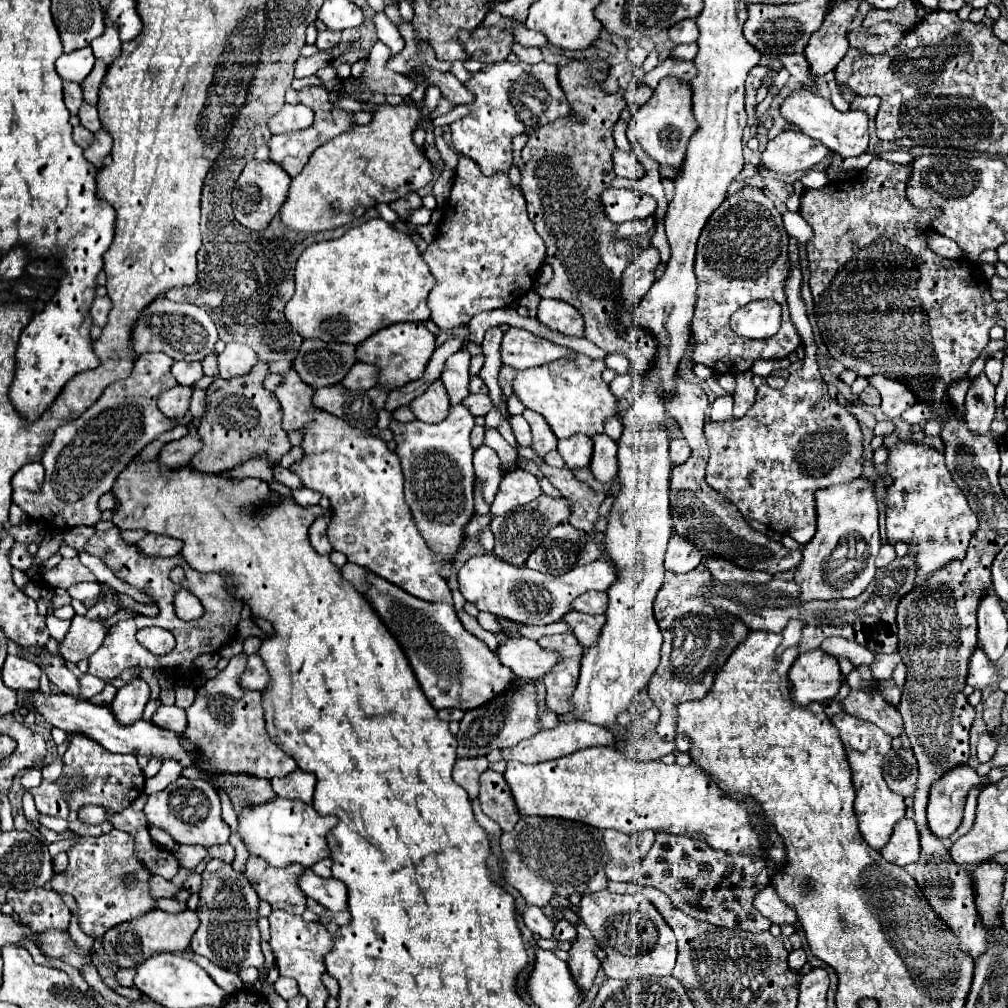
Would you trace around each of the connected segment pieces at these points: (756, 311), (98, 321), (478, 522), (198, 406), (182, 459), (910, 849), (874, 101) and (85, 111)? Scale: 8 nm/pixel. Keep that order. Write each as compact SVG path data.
M754 300L732 314L730 326L739 336L766 339L778 332L781 326L781 306L772 300Z
M104 296L104 298L96 298L96 300L92 302L90 316L92 316L92 320L94 320L94 324L96 324L96 326L100 326L100 328L102 328L102 326L106 324L106 318L108 318L110 308L112 308L112 302L110 302L110 298L108 298L108 296Z
M488 514L488 516L474 516L470 522L468 522L468 526L466 526L466 530L464 530L464 539L466 537L480 538L480 528L484 526L484 524L488 524L492 520L492 514Z
M194 390L194 394L192 394L192 402L190 402L190 410L188 412L192 414L194 420L202 418L202 414L204 414L204 396L206 396L204 390Z
M184 436L180 440L174 440L174 442L168 442L164 444L166 448L162 448L160 452L160 464L166 466L166 468L182 468L186 464L190 464L190 458L192 454L196 454L200 450L200 436Z
M904 816L900 822L896 822L892 838L888 840L888 844L884 846L884 850L880 850L880 854L884 856L884 860L898 864L898 866L906 866L918 860L918 830L912 818Z
M876 96L854 98L854 100L850 102L850 108L852 108L852 110L866 110L870 118L874 118L874 116L876 116L876 112L878 112L878 106L880 106L880 98L876 98Z
M82 102L80 106L80 112L78 112L78 118L80 118L80 124L92 132L98 132L100 130L100 120L98 120L98 108L90 102Z

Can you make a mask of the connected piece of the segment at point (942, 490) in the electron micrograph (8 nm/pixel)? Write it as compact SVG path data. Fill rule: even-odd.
M896 434L886 436L884 444L890 448L886 462L888 474L894 476L886 494L886 534L890 544L906 542L914 546L918 556L918 584L952 558L964 558L968 540L978 528L978 518L952 480L944 464L944 454L926 444L900 442Z

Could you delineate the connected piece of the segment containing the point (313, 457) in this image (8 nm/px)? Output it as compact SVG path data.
M296 370L284 372L284 382L274 394L284 410L284 430L306 430L302 440L306 456L292 466L292 472L300 476L306 488L330 500L334 516L328 524L328 540L332 548L420 600L452 604L450 588L438 574L440 562L424 544L404 502L398 456L380 438L360 432L328 412L318 412L312 406L314 390L300 380Z

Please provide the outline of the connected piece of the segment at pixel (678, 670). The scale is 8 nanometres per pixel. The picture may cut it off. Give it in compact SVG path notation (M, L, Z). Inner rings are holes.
M704 564L686 574L672 574L670 570L666 570L664 584L654 600L654 616L664 634L664 644L660 664L648 684L648 696L662 714L656 732L666 742L674 742L678 720L676 706L686 700L704 698L708 690L712 690L712 682L720 666L724 666L732 650L736 650L746 634L750 634L750 628L740 622L740 618L728 616L724 614L724 610L718 610L714 604L708 602L702 588L712 586L712 582L714 578Z

